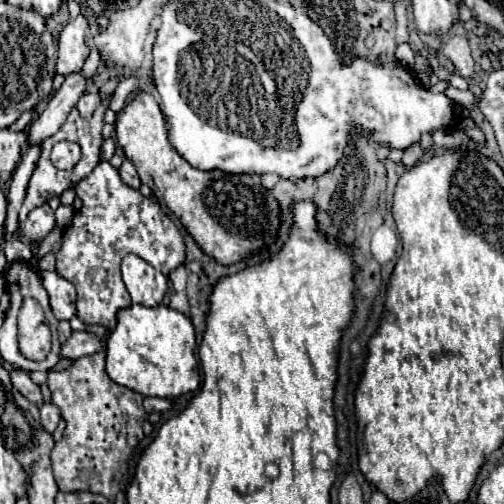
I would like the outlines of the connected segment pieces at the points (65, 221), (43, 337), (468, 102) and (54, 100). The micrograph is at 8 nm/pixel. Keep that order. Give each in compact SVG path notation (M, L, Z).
M60 206L60 208L56 210L56 226L64 230L64 228L70 224L72 216L74 216L74 208L72 208L72 206Z
M26 298L18 316L20 350L30 360L44 360L50 352L50 328L40 304Z
M449 86L444 93L454 102L467 109L471 109L476 103L476 97L470 90L461 91Z
M78 72L66 76L60 90L48 100L42 114L38 114L30 124L26 134L28 146L38 146L60 130L68 112L76 106L78 98L84 94L84 88L86 88L86 80Z

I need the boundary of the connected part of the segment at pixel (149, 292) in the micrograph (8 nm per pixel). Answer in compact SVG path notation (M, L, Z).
M134 254L122 260L122 276L134 304L158 306L168 290L168 276Z

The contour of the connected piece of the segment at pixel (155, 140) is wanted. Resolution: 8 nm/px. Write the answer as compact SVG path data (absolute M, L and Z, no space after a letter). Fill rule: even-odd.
M144 90L136 92L134 98L122 108L122 112L116 116L116 138L118 144L122 146L126 158L136 166L142 184L146 184L154 196L166 204L184 224L184 228L192 234L192 238L198 242L198 246L214 256L220 264L234 264L238 260L244 260L250 252L258 248L270 248L272 242L276 240L276 232L280 228L280 208L272 194L264 186L256 186L252 180L244 176L244 184L240 176L236 174L226 174L226 172L202 172L192 168L170 144L168 140L168 128L166 128L166 118L162 116L162 110L156 102L156 98Z

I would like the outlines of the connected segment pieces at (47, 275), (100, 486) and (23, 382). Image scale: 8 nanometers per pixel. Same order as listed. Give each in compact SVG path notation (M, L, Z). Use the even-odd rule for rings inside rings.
M40 270L42 286L50 296L50 308L56 318L76 316L76 288L56 270Z
M96 352L90 356L82 356L72 362L70 368L62 372L48 372L48 388L52 394L52 404L58 406L62 418L66 420L66 430L60 442L52 448L52 468L62 492L94 492L102 494L108 500L114 500L128 480L128 458L138 442L144 438L142 424L146 422L148 414L142 408L142 396L126 386L116 384L110 380L104 368L104 352Z
M14 368L14 370L10 372L10 380L12 380L12 386L14 386L22 396L26 396L30 402L42 406L42 394L40 394L40 388L28 378L28 374L26 374L24 370Z

